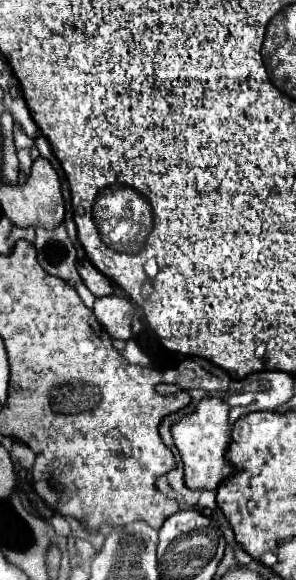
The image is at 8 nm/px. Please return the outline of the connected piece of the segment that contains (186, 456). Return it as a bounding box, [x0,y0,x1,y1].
[170,398,236,492]

